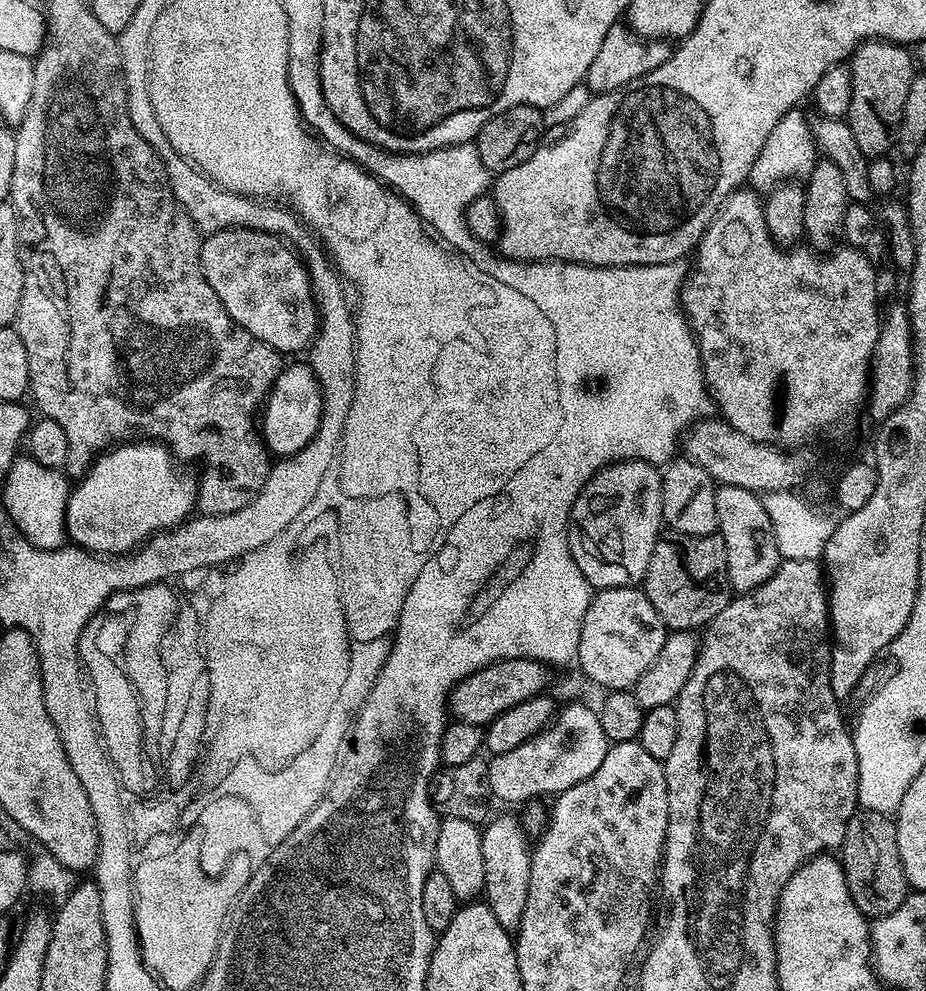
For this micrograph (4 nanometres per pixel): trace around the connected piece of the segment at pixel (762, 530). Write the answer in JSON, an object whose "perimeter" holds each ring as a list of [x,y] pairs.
{"perimeter":[[[733,484],[717,487],[714,507],[718,510],[718,535],[726,546],[726,570],[733,593],[752,592],[776,573],[782,559],[778,542],[774,542],[770,514],[766,514],[766,506],[757,493]]]}

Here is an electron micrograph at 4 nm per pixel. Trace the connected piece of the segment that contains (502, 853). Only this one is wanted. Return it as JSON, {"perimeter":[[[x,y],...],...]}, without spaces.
{"perimeter":[[[519,815],[495,816],[482,828],[482,866],[486,870],[482,896],[502,927],[515,930],[519,928],[522,913],[526,911],[526,894],[530,894],[530,836]]]}

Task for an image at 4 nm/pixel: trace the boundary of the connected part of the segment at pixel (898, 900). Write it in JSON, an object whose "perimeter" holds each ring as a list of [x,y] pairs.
{"perimeter":[[[857,810],[846,826],[844,842],[838,852],[842,857],[848,889],[860,912],[869,918],[875,918],[890,914],[898,910],[898,906],[902,906],[910,889],[906,874],[902,870],[896,826],[891,815]]]}

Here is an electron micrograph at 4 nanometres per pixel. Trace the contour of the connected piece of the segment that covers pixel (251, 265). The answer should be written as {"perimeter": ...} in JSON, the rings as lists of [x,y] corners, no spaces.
{"perimeter":[[[227,228],[221,232],[209,232],[200,241],[200,265],[210,290],[218,294],[226,314],[234,318],[254,338],[266,342],[277,352],[303,353],[316,338],[318,331],[318,309],[316,297],[312,295],[312,282],[306,266],[289,244],[274,234],[266,234],[249,228]]]}

